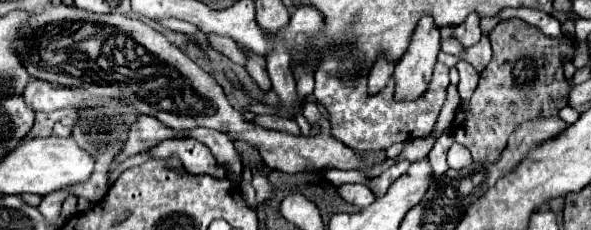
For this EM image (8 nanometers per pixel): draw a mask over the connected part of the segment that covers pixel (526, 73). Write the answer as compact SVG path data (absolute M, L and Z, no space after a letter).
M508 19L490 33L492 59L480 73L480 83L467 104L461 103L452 123L454 137L462 143L474 161L496 161L506 147L510 133L524 121L558 115L568 105L570 85L564 79L564 63L574 59L574 39L562 35L552 39L538 27L522 19Z

